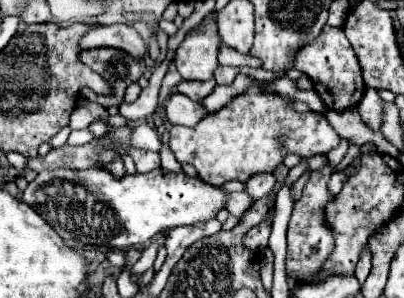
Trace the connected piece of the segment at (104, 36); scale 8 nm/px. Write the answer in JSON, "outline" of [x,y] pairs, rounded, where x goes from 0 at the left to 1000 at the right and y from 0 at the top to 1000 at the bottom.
{"outline":[[[277,81],[277,87],[248,87],[238,101],[223,101],[203,134],[198,161],[248,161],[248,154],[277,154],[317,174],[332,195],[361,195],[361,148],[332,94],[312,81]]]}

